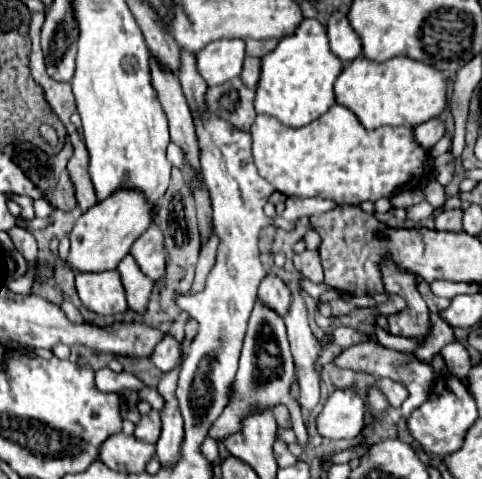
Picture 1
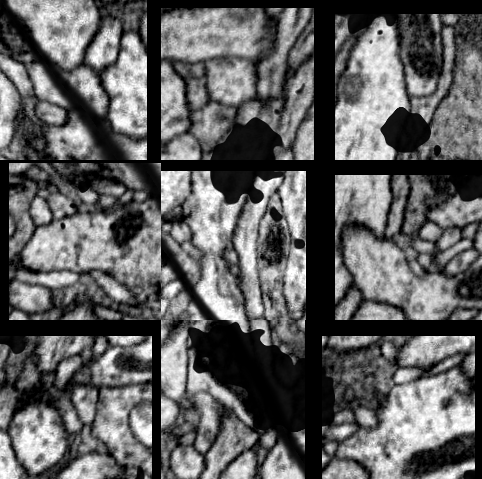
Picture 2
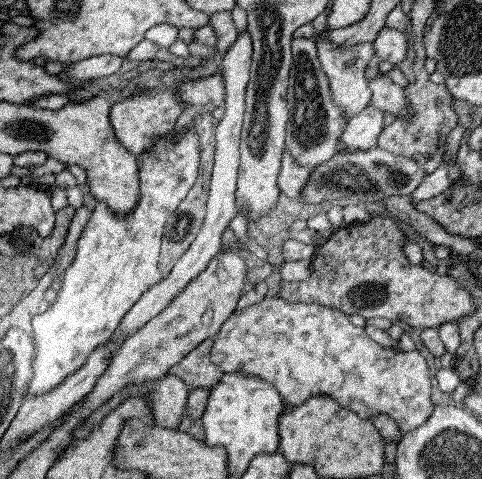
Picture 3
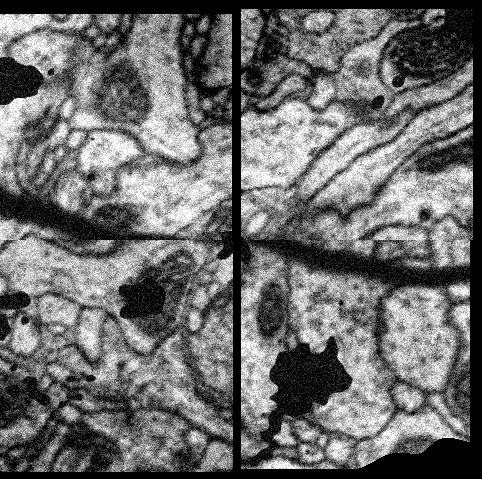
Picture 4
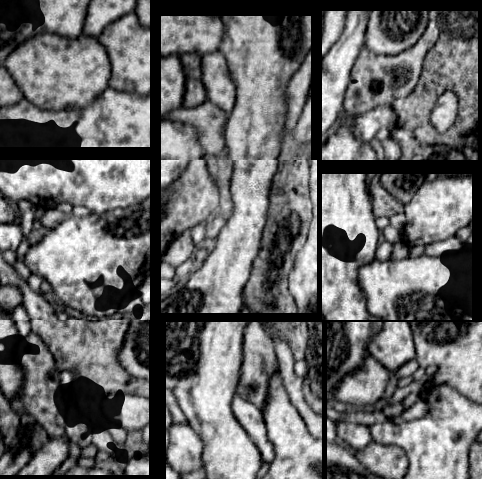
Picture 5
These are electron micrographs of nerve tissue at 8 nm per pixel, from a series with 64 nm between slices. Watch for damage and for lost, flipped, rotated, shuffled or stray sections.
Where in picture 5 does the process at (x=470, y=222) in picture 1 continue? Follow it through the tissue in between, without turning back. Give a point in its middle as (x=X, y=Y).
(x=9, y=237)

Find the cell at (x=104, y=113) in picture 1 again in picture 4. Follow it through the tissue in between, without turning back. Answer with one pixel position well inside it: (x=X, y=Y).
(x=249, y=149)

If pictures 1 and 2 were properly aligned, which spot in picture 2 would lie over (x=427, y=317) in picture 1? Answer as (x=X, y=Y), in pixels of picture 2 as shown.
(x=79, y=309)

